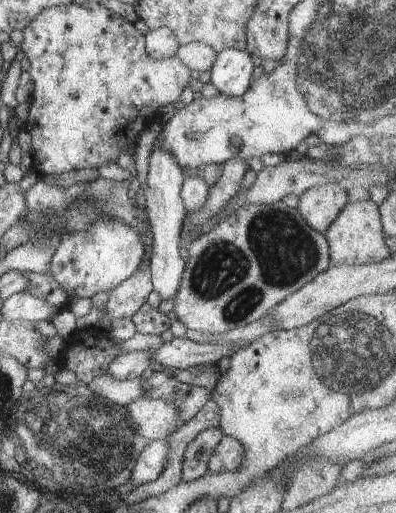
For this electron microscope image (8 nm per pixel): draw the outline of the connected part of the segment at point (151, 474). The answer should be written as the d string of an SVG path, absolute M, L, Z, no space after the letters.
M150 441L133 467L130 482L135 487L138 487L157 480L157 477L165 468L167 456L169 456L169 444L167 441Z

